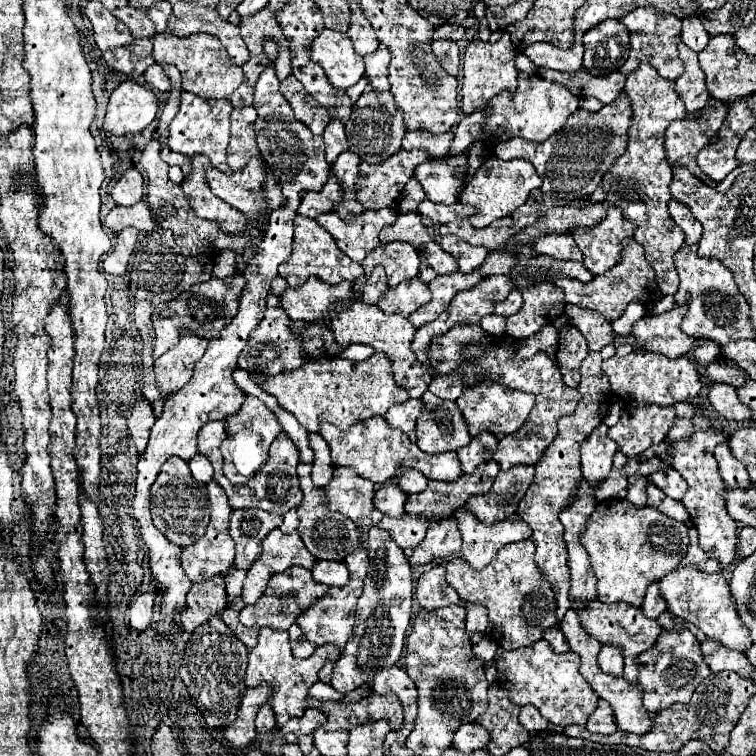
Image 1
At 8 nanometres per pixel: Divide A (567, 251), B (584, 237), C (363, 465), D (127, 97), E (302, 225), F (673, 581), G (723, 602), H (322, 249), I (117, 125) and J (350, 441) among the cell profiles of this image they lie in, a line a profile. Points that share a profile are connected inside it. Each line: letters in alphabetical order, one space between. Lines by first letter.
A
B
C J
D I
E H
F G

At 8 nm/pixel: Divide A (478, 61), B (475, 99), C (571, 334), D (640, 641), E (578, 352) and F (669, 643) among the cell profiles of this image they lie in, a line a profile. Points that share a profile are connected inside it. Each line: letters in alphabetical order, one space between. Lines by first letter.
A B
C E
D
F

